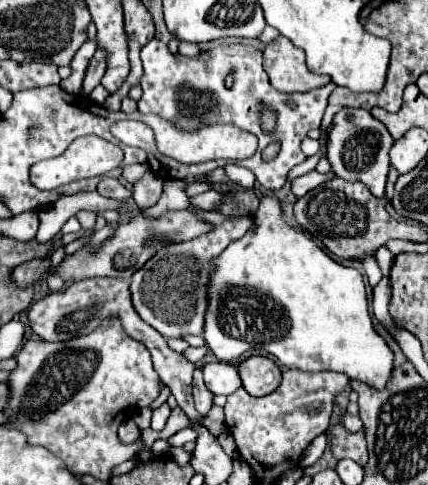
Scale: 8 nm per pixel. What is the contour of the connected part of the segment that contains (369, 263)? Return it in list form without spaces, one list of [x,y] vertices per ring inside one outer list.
[[[368,255],[368,257],[364,257],[360,263],[364,265],[364,271],[366,271],[366,275],[368,275],[368,281],[370,281],[370,285],[374,287],[374,285],[382,279],[382,273],[380,273],[380,267],[378,267],[376,257],[374,257],[374,255]]]

